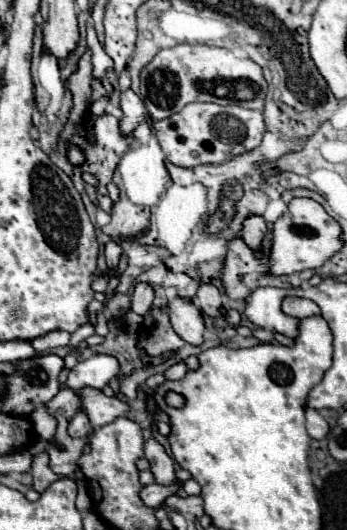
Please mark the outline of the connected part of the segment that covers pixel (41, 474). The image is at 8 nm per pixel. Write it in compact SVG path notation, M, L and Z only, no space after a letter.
M40 453L40 455L34 457L34 461L32 461L32 471L30 471L30 473L32 473L32 477L34 477L34 485L32 485L32 487L34 487L38 493L44 493L44 491L48 489L48 485L58 479L58 475L54 475L54 473L50 471L50 467L48 467L46 453Z

